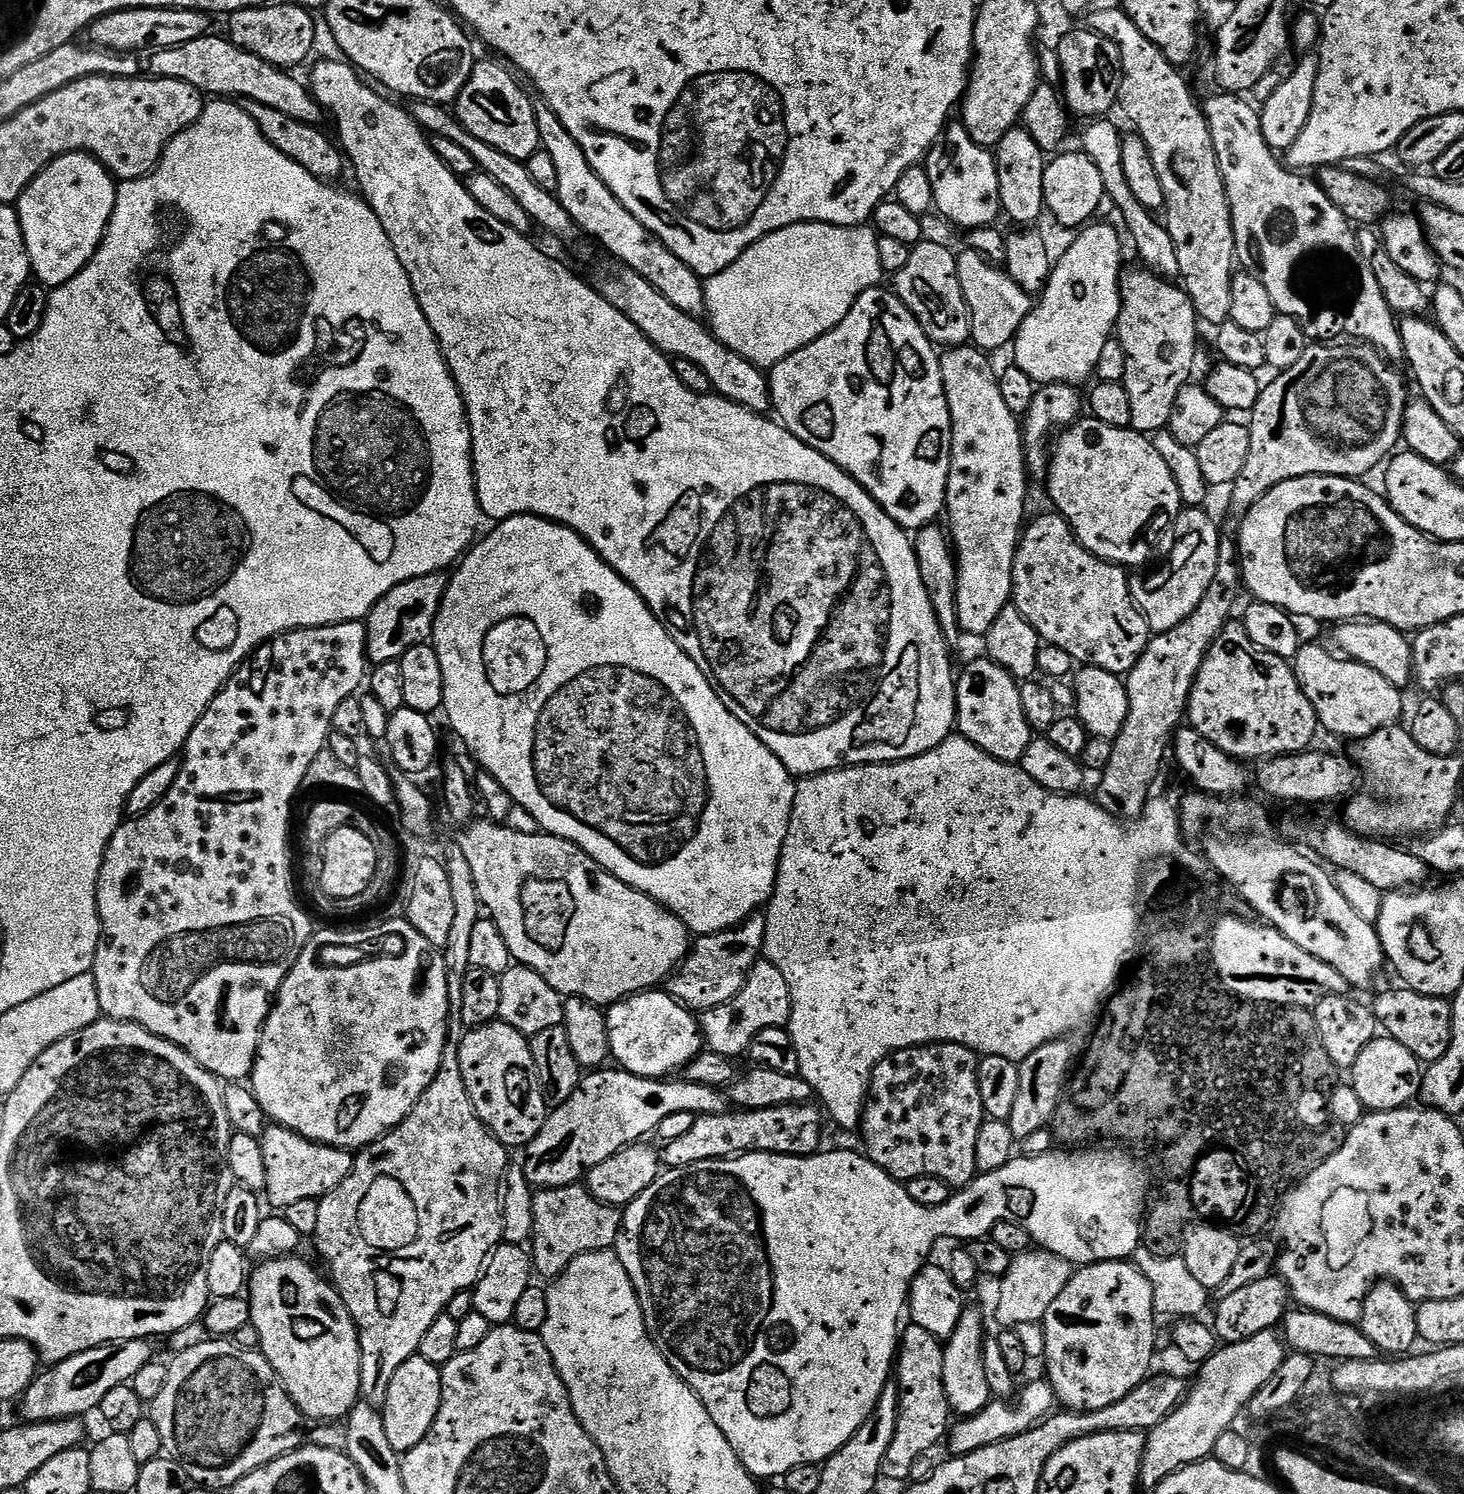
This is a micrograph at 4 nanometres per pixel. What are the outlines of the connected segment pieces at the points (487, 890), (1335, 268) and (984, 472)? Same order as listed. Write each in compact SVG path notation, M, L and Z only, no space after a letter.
M487 818L477 819L461 831L464 833L458 840L458 847L462 850L462 854L466 854L466 862L470 862L470 870L474 873L474 882L478 886L481 905L486 909L490 919L496 923L498 930L502 930L502 938L506 938L506 946L510 946L510 954L517 965L533 968L542 978L546 978L546 982L550 982L550 986L555 992L560 993L561 997L578 996L599 1006L617 1004L627 996L635 996L638 992L655 989L663 985L679 968L680 963L688 955L690 933L688 927L674 913L646 894L626 886L626 882L614 878L614 874L610 874L601 864L594 862L594 858L585 854L578 845L557 836L547 834L535 836L532 832L515 832L512 828L504 827L508 826Z
M1216 92L1202 104L1231 206L1237 259L1246 264L1251 262L1252 236L1260 252L1262 270L1259 278L1266 286L1266 294L1270 294L1279 315L1294 318L1294 322L1302 326L1309 341L1332 342L1335 336L1357 336L1364 340L1360 342L1367 342L1389 361L1403 361L1404 347L1397 317L1386 298L1382 298L1374 270L1370 270L1362 258L1351 221L1330 201L1315 179L1310 180L1304 177L1307 175L1292 171L1281 161L1278 162L1275 151L1262 134L1259 109L1246 100L1241 95Z
M952 346L941 355L940 369L946 390L946 402L952 419L952 453L948 475L946 501L947 527L954 545L956 558L956 601L961 633L987 637L994 618L1012 598L1012 571L1016 557L1016 545L1025 527L1024 503L1028 500L1028 461L1024 454L1024 433L1021 421L1006 407L1002 393L998 391L998 372L981 349L975 346Z

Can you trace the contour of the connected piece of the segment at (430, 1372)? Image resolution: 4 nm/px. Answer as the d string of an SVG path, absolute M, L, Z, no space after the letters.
M417 1354L398 1366L394 1379L390 1381L390 1390L386 1390L382 1409L386 1438L390 1438L390 1446L394 1446L396 1452L403 1454L414 1450L414 1446L426 1438L430 1426L434 1426L436 1421L441 1394L442 1382L437 1365L426 1362L426 1358Z

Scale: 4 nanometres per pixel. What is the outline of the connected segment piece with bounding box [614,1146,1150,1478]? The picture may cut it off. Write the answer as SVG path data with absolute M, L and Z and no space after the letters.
M1092 1146L1087 1150L1060 1150L1064 1152L1053 1150L1041 1156L1014 1158L1010 1163L998 1170L979 1173L975 1180L969 1182L964 1188L959 1189L945 1204L938 1206L935 1210L930 1206L918 1206L918 1202L914 1202L914 1198L910 1198L907 1187L901 1181L895 1180L886 1170L882 1170L882 1166L878 1166L875 1162L869 1160L867 1155L861 1154L859 1151L856 1153L827 1152L827 1150L821 1150L815 1156L783 1156L777 1152L746 1152L742 1156L734 1156L727 1160L707 1160L706 1162L698 1162L697 1164L687 1164L684 1168L669 1168L661 1171L655 1182L641 1196L636 1197L631 1204L623 1209L620 1239L616 1241L614 1251L620 1257L622 1266L626 1266L626 1274L630 1274L630 1282L638 1294L638 1302L642 1306L642 1314L644 1315L646 1330L650 1334L650 1338L656 1343L658 1350L666 1358L666 1362L670 1362L673 1370L692 1387L694 1394L698 1394L702 1406L706 1406L710 1418L714 1418L714 1426L718 1426L718 1430L722 1430L722 1434L726 1434L726 1442L730 1442L730 1446L734 1450L734 1454L738 1454L742 1466L746 1466L748 1473L757 1478L763 1478L763 1476L782 1478L790 1470L794 1470L803 1464L823 1465L825 1460L829 1460L838 1450L842 1450L842 1446L846 1446L846 1442L850 1442L850 1438L854 1438L854 1434L862 1426L862 1422L866 1422L868 1415L875 1410L876 1403L880 1401L882 1390L890 1383L890 1377L894 1372L894 1361L898 1355L898 1337L902 1331L900 1315L903 1317L906 1312L908 1287L912 1285L916 1275L921 1272L926 1261L931 1257L928 1255L931 1254L932 1247L939 1242L939 1236L944 1240L964 1240L963 1242L971 1242L985 1239L998 1222L1018 1222L1018 1226L1022 1226L1026 1230L1026 1234L1032 1236L1033 1245L1039 1246L1045 1252L1052 1252L1056 1256L1066 1258L1074 1266L1104 1264L1107 1260L1127 1261L1132 1253L1141 1247L1142 1225L1146 1219L1146 1205L1150 1200L1150 1192L1148 1196L1148 1182L1144 1174L1144 1168L1142 1165L1136 1164L1134 1157L1127 1156L1124 1153L1127 1151L1103 1152L1100 1148L1103 1147Z

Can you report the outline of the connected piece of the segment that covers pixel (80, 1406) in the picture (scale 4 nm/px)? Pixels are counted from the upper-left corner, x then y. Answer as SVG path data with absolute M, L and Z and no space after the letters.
M151 1339L119 1340L113 1344L91 1348L82 1354L74 1354L61 1364L45 1367L24 1391L23 1396L19 1397L19 1419L29 1424L41 1424L51 1420L84 1418L87 1417L87 1412L95 1413L102 1398L106 1398L106 1394L110 1394L114 1386L129 1383L134 1374L142 1370L142 1366L152 1361L152 1344Z

